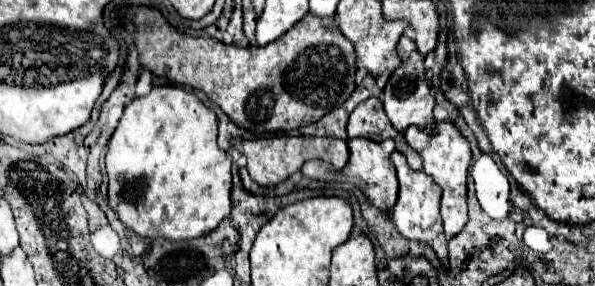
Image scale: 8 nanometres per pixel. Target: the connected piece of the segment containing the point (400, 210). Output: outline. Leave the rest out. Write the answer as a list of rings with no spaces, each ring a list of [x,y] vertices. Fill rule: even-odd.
[[[394,150],[392,154],[392,162],[396,166],[396,172],[398,172],[398,182],[400,182],[400,188],[398,188],[398,202],[392,210],[392,218],[394,218],[394,224],[396,228],[400,230],[402,236],[410,238],[410,240],[418,240],[418,242],[426,242],[430,244],[440,262],[444,266],[448,266],[448,238],[444,234],[444,228],[442,228],[442,218],[440,218],[440,196],[442,196],[442,190],[438,184],[432,182],[432,176],[428,176],[426,172],[422,170],[412,170],[406,162],[406,158]]]

